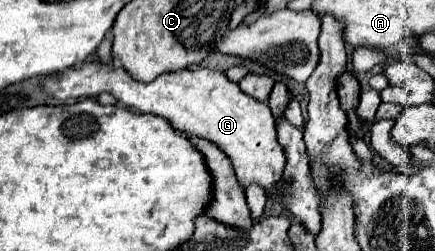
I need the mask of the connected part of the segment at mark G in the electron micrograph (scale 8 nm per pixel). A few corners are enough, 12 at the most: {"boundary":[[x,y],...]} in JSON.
{"boundary":[[93,61],[53,75],[49,95],[97,97],[213,141],[267,199],[287,159],[265,101],[223,71],[133,81]]}

